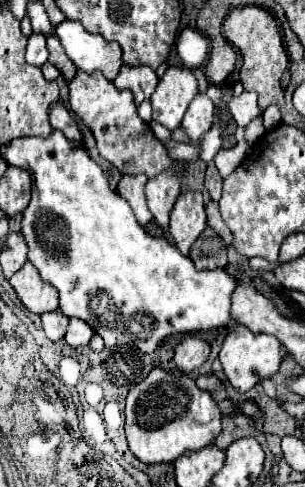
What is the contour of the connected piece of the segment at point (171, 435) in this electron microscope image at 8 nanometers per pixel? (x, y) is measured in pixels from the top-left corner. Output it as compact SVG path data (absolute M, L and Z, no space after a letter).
M159 367L131 387L125 417L129 451L143 463L171 463L185 451L201 451L211 445L221 431L221 411L211 395L201 391L191 377L169 373Z

